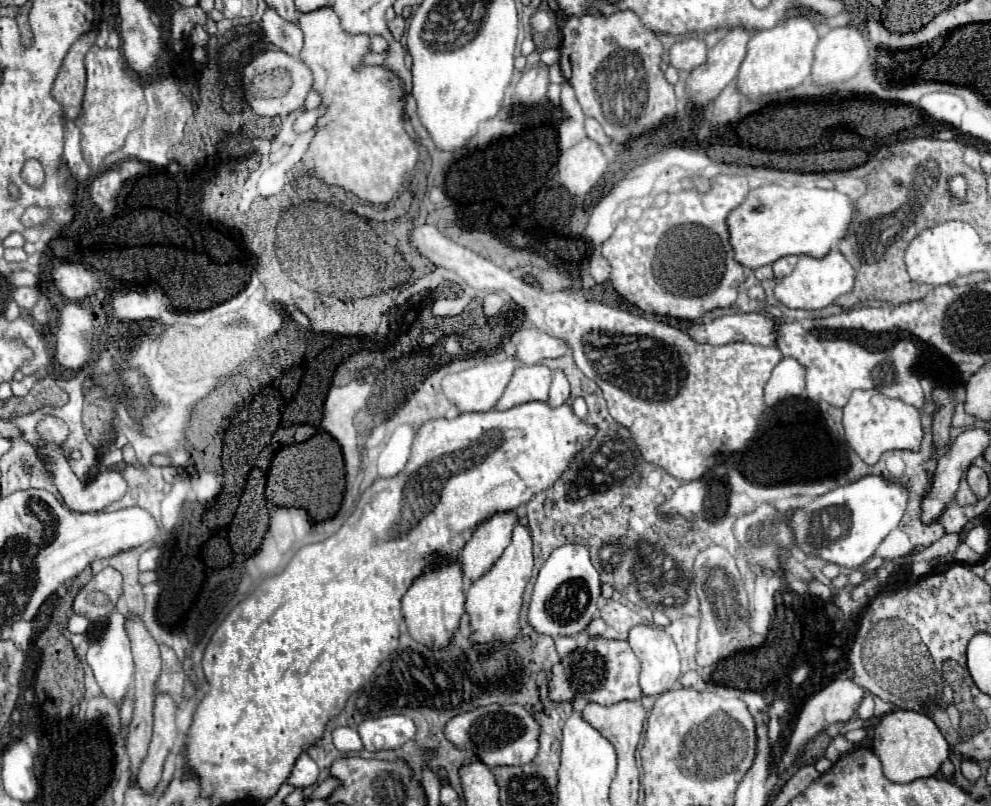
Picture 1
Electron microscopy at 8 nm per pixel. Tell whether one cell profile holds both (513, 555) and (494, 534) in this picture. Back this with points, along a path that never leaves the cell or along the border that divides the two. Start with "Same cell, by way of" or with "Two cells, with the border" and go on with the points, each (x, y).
Two cells, with the border (468, 582), (475, 582), (492, 569), (498, 558), (502, 556), (502, 552), (506, 550), (507, 545), (510, 544), (511, 533), (515, 521), (518, 520)

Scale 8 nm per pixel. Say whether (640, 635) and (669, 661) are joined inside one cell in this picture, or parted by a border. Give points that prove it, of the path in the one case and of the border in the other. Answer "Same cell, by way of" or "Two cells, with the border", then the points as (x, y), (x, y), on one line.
Same cell, by way of (655, 647)

